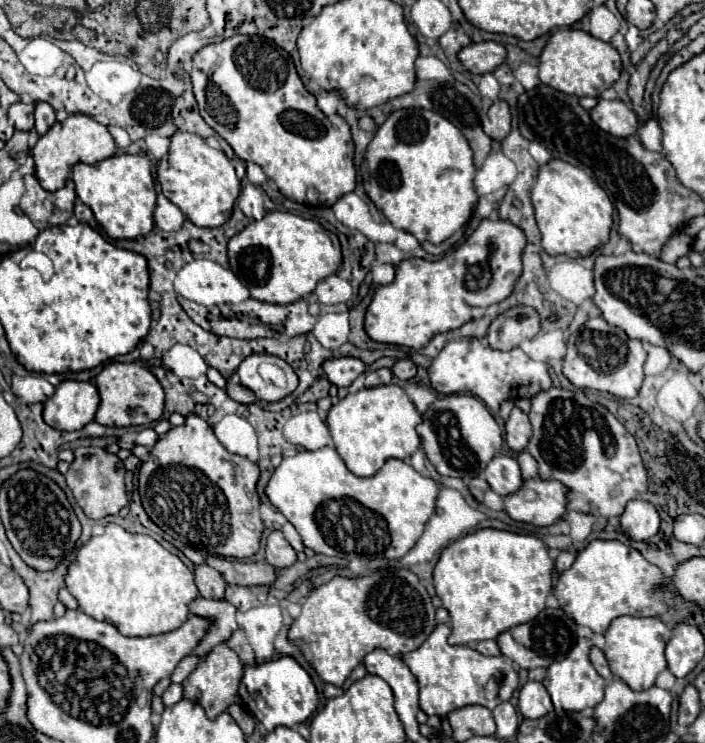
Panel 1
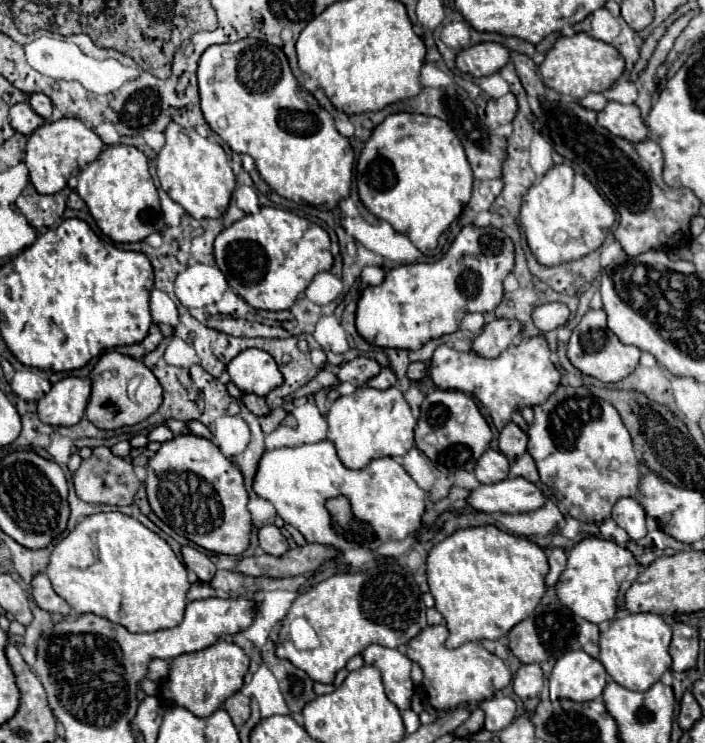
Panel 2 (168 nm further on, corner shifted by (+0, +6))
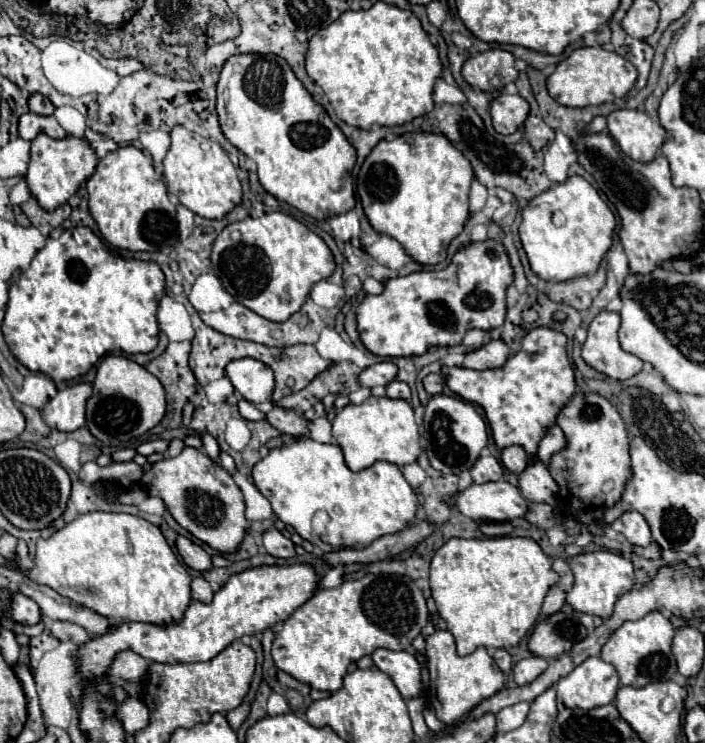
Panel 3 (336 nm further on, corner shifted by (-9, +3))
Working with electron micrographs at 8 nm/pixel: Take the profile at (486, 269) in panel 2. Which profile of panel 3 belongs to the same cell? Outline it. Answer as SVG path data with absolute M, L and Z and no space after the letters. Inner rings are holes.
M487 239L471 243L467 249L457 251L451 265L443 271L419 271L407 277L385 281L381 295L367 295L357 307L357 331L361 343L379 357L413 357L423 355L429 347L461 345L469 329L495 329L505 321L505 293L513 283L513 269L505 247L499 241Z

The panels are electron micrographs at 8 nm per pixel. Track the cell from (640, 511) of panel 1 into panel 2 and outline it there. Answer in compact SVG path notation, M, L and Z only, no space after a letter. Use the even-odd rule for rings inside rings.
M620 498L612 510L612 518L632 540L646 536L646 510L634 498Z

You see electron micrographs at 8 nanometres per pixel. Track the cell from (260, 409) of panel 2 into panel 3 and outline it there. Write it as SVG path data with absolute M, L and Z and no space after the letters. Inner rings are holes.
M273 407L267 413L267 421L279 429L285 435L293 435L293 437L303 437L309 435L309 427L307 427L307 419L303 415L299 415L297 411L291 409L283 409L283 407Z

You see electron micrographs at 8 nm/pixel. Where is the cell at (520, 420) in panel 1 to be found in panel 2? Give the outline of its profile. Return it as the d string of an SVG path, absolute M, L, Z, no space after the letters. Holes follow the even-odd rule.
M508 422L504 426L504 430L500 432L498 446L500 446L500 452L504 456L508 456L508 458L524 454L526 452L526 444L528 444L528 434L514 422Z

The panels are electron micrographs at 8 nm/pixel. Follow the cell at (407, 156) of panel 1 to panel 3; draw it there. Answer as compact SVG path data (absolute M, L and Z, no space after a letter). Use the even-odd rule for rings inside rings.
M405 133L393 141L381 141L361 165L357 175L357 193L363 205L363 211L371 223L371 227L389 235L401 243L405 253L421 265L439 263L439 253L447 247L461 231L469 217L469 185L471 185L473 169L463 153L445 141L441 135L429 133Z

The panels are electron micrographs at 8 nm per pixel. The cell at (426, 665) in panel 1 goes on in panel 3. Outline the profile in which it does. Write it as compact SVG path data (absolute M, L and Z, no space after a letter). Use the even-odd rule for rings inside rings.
M437 629L427 637L427 659L429 659L429 703L437 711L437 719L451 725L463 719L483 699L493 697L505 687L505 675L497 669L495 661L485 647L479 647L471 655L459 657L455 651L455 639L449 631Z

